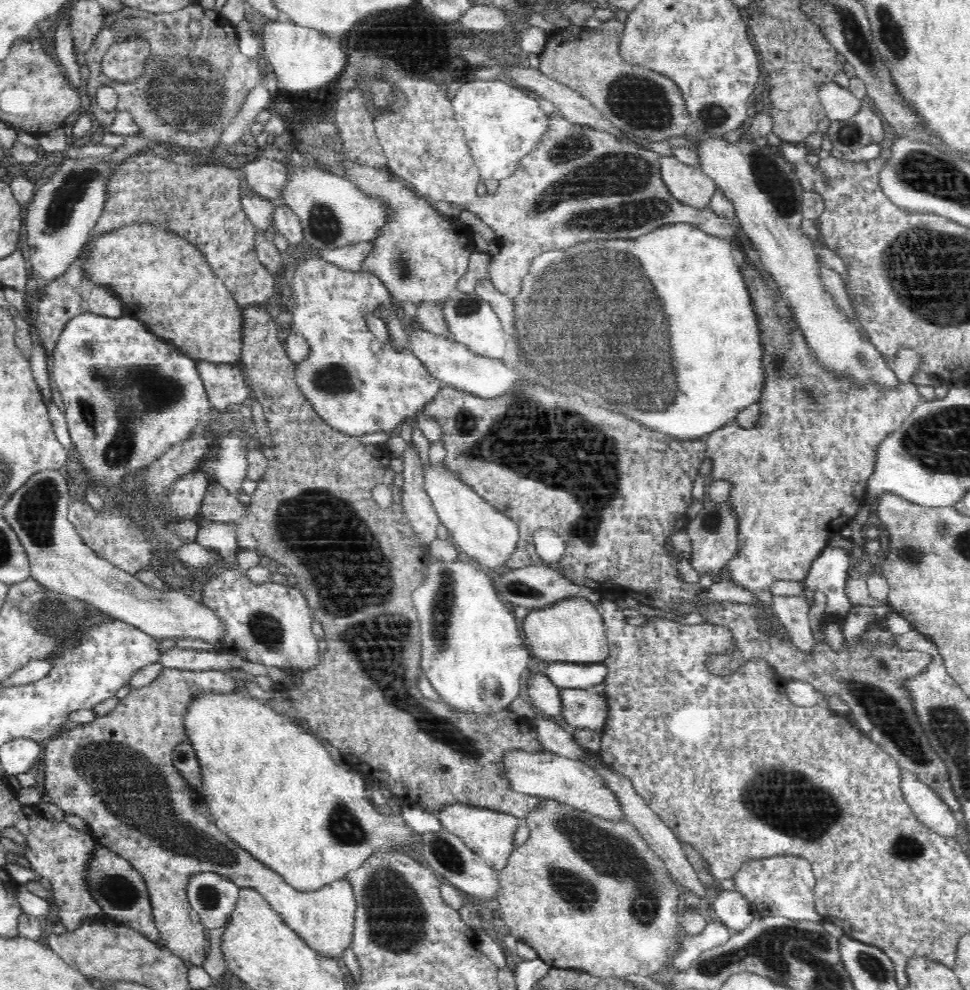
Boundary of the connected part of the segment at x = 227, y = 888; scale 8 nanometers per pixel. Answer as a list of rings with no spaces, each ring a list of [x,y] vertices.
[[[204,872],[204,876],[196,875],[196,880],[192,880],[192,884],[187,887],[187,898],[205,928],[214,930],[231,922],[231,914],[239,900],[240,887],[229,878],[215,872]]]

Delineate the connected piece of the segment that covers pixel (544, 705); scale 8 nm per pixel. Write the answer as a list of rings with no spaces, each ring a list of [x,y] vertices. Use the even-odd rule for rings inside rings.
[[[531,674],[526,682],[531,706],[549,718],[561,718],[561,698],[559,688],[554,686],[546,675]]]

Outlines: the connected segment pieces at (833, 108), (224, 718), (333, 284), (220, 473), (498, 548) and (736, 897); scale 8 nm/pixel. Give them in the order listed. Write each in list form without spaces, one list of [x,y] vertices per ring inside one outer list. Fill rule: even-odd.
[[[834,81],[820,86],[818,98],[831,121],[846,120],[862,108],[859,98],[852,95],[846,88],[838,86]]]
[[[243,689],[239,694],[234,695],[200,695],[191,703],[190,711],[186,714],[186,731],[188,742],[196,751],[201,769],[200,794],[211,812],[216,827],[234,841],[238,847],[248,851],[258,863],[268,867],[274,874],[280,875],[285,883],[297,891],[312,892],[326,887],[328,884],[335,883],[336,880],[344,879],[350,871],[360,868],[360,865],[369,856],[372,856],[374,851],[390,847],[402,850],[418,840],[418,836],[412,834],[414,830],[408,827],[401,814],[392,815],[386,809],[376,808],[369,798],[366,798],[367,785],[362,774],[347,766],[337,766],[332,760],[330,752],[320,744],[320,741],[316,740],[315,736],[310,736],[294,720],[272,710],[272,707],[264,704],[262,700],[248,695]]]
[[[323,258],[300,260],[292,278],[292,290],[294,290],[294,308],[292,309],[294,322],[292,323],[292,329],[293,332],[302,335],[308,341],[310,348],[310,355],[303,362],[295,364],[295,379],[298,381],[300,391],[311,401],[312,407],[315,408],[316,413],[336,431],[344,432],[345,434],[355,437],[374,432],[396,431],[396,426],[398,426],[398,424],[402,426],[402,422],[405,422],[408,416],[422,412],[424,404],[430,403],[431,400],[435,398],[436,394],[438,394],[439,390],[446,386],[446,384],[442,384],[439,380],[434,379],[420,363],[420,360],[417,360],[416,356],[412,355],[412,352],[406,350],[401,352],[395,351],[390,344],[380,342],[368,329],[364,319],[365,313],[372,314],[376,307],[380,306],[383,301],[391,299],[389,289],[382,283],[380,277],[374,275],[373,272],[364,270],[360,272],[350,272],[349,270],[342,270],[335,264],[326,262]]]
[[[226,432],[219,434],[217,438],[220,439],[218,456],[212,460],[205,460],[200,469],[208,478],[222,484],[236,497],[241,490],[242,482],[246,479],[245,452],[248,450],[246,441]]]
[[[443,462],[423,464],[424,489],[430,497],[440,522],[446,526],[452,539],[462,552],[478,566],[487,567],[494,574],[498,567],[507,566],[508,560],[515,554],[520,533],[515,520],[496,510],[484,498],[478,496],[472,488],[461,482],[456,474],[449,474],[442,466]]]
[[[723,890],[718,893],[711,908],[716,918],[732,930],[744,930],[757,917],[750,902],[738,891]]]

